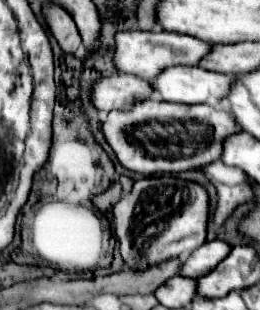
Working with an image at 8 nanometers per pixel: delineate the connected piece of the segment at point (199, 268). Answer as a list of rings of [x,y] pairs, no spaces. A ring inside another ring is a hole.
[[[213,240],[205,242],[201,248],[197,248],[183,264],[181,264],[181,276],[201,278],[207,272],[211,272],[227,254],[231,252],[231,246],[225,240]]]

